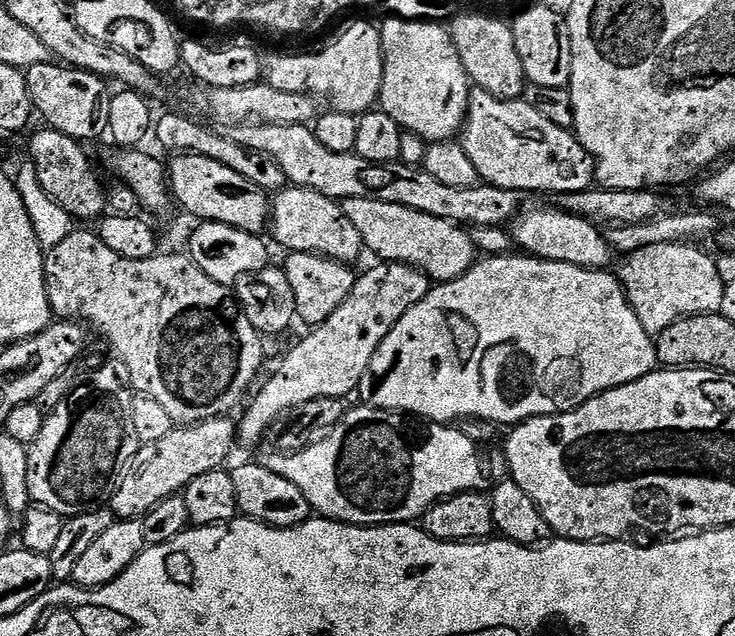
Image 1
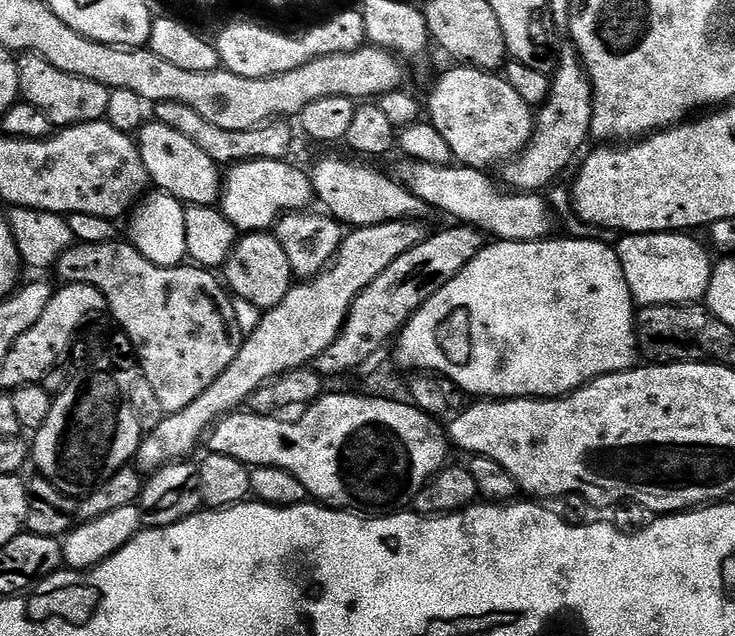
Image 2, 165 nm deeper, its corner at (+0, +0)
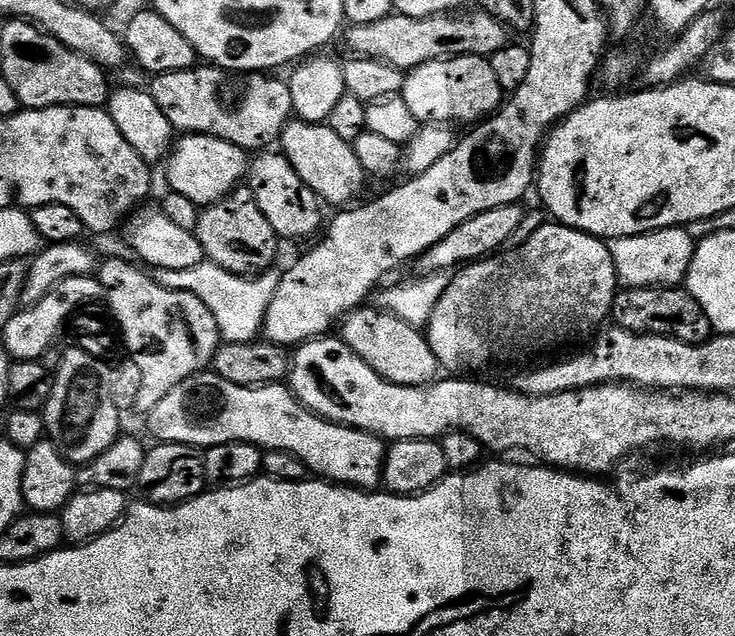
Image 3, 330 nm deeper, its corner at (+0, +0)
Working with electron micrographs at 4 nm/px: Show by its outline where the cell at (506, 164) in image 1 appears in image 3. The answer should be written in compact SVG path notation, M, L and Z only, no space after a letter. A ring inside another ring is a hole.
M450 56L446 60L431 60L411 69L404 77L402 99L421 125L472 126L493 115L505 103L506 93L502 86L498 86L491 59L483 56Z

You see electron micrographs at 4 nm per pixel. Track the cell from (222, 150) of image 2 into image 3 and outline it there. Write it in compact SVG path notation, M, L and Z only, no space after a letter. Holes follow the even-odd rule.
M197 66L153 75L150 91L158 110L166 114L166 122L170 122L177 133L222 138L222 142L230 142L249 154L256 154L271 149L294 116L294 98L290 98L287 79L279 80L276 76L279 75L249 75L248 85L233 108L224 101L226 73L223 68L215 66Z

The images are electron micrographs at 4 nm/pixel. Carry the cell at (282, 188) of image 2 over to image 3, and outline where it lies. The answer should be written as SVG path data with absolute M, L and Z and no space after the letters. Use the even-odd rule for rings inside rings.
M184 134L179 139L175 141L166 160L169 184L167 187L182 194L182 198L190 198L190 202L197 206L216 204L231 196L241 181L247 177L250 171L250 156L243 148L230 142L222 142L222 138L213 136Z

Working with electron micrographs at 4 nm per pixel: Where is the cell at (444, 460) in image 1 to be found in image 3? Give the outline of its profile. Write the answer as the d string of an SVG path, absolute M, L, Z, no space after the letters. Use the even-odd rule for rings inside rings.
M215 371L195 372L190 378L178 382L154 410L146 413L148 428L152 431L152 440L161 444L189 444L192 448L207 450L226 442L246 442L254 447L270 452L290 452L304 463L305 469L317 477L329 482L347 484L354 488L376 490L381 487L384 474L386 444L372 432L363 432L357 428L347 428L341 424L332 424L316 416L309 408L302 407L291 388L283 383L262 384L258 388L238 386L226 382Z

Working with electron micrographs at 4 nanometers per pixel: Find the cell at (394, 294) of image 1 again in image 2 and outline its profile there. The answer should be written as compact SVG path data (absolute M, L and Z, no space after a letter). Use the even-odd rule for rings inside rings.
M452 227L456 228L448 228L445 232L440 232L437 236L432 236L429 240L414 245L413 248L405 247L400 256L394 258L394 262L390 262L390 266L386 266L386 270L382 270L382 274L378 274L378 278L374 278L374 282L370 282L370 286L362 289L358 298L354 298L354 302L350 306L348 317L338 334L338 338L334 338L334 342L330 346L326 346L326 350L314 362L315 371L325 378L340 376L343 372L355 373L357 368L362 366L362 362L370 357L370 354L385 347L389 343L387 340L391 341L427 300L434 298L434 294L438 294L438 290L442 286L446 286L446 282L454 279L483 250L486 236L479 228Z

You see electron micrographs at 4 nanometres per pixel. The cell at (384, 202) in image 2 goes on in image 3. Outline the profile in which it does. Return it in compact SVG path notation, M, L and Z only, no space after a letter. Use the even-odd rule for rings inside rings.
M293 118L284 127L278 144L298 178L302 178L302 182L306 182L306 186L310 186L310 190L314 190L314 194L325 205L351 205L357 199L355 196L363 190L366 173L362 162L358 162L358 154L354 154L351 143L338 138L338 134L334 134L327 123L308 124L304 120Z

